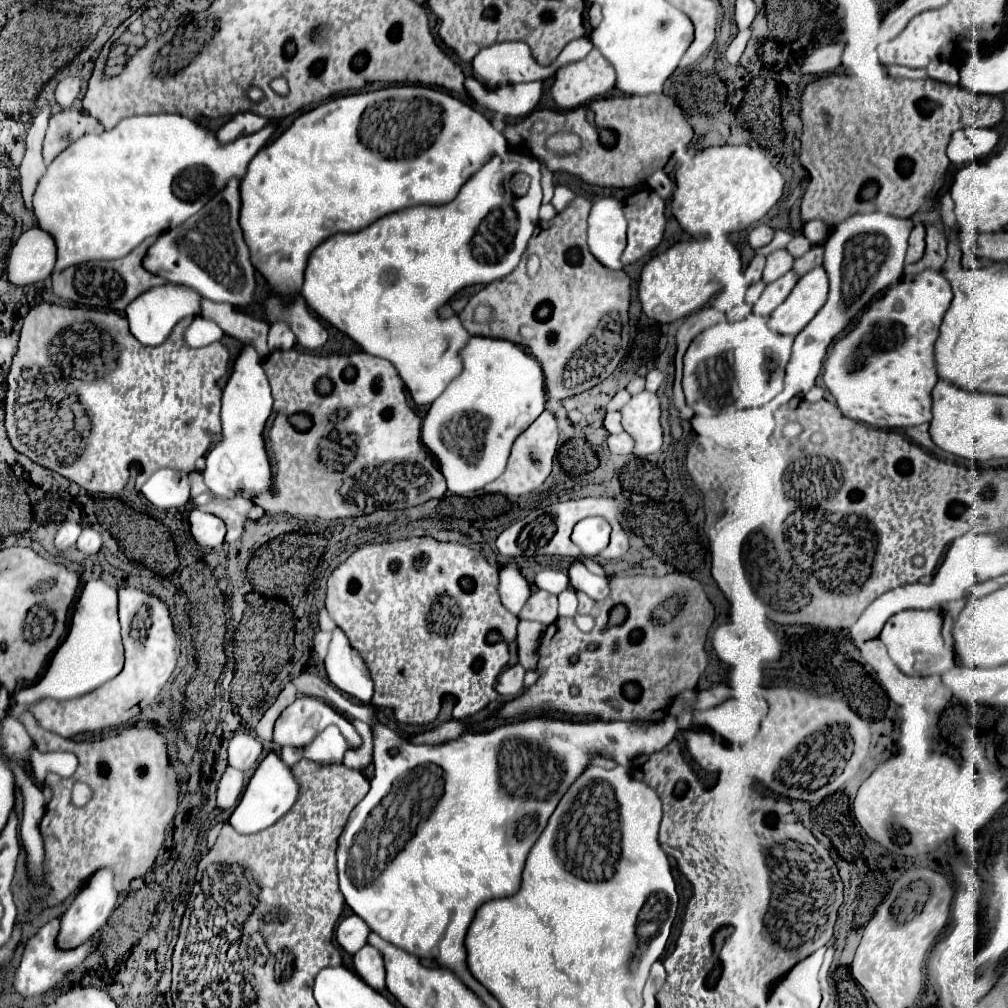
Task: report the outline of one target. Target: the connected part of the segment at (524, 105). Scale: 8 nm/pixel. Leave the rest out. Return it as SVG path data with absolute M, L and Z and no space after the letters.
M470 76L464 84L468 84L468 94L476 100L478 106L512 118L528 116L542 98L542 82L488 88Z

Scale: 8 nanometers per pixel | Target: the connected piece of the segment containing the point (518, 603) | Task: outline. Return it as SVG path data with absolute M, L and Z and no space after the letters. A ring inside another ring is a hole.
M506 566L500 570L500 586L498 586L502 604L512 612L518 614L524 602L530 596L530 584L524 580L518 568Z

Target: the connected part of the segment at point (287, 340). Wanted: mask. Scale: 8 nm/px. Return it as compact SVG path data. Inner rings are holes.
M274 322L268 332L268 348L274 350L292 350L296 346L296 336L292 334L286 322Z

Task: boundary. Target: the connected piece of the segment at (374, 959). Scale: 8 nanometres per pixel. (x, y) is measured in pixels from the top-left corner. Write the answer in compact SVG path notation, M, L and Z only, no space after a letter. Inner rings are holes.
M366 944L362 950L358 950L354 956L354 970L356 974L374 990L384 988L384 960L382 954Z

